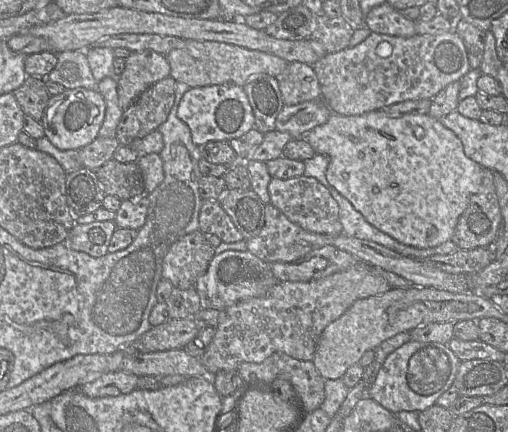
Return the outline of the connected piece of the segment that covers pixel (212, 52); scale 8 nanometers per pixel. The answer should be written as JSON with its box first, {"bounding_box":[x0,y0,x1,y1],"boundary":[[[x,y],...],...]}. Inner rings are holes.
{"bounding_box":[165,40,289,88],"boundary":[[[186,40],[183,48],[174,49],[165,57],[170,65],[170,76],[176,82],[184,83],[190,88],[221,84],[243,87],[259,74],[278,77],[289,64],[286,60],[269,53],[216,41]]]}

